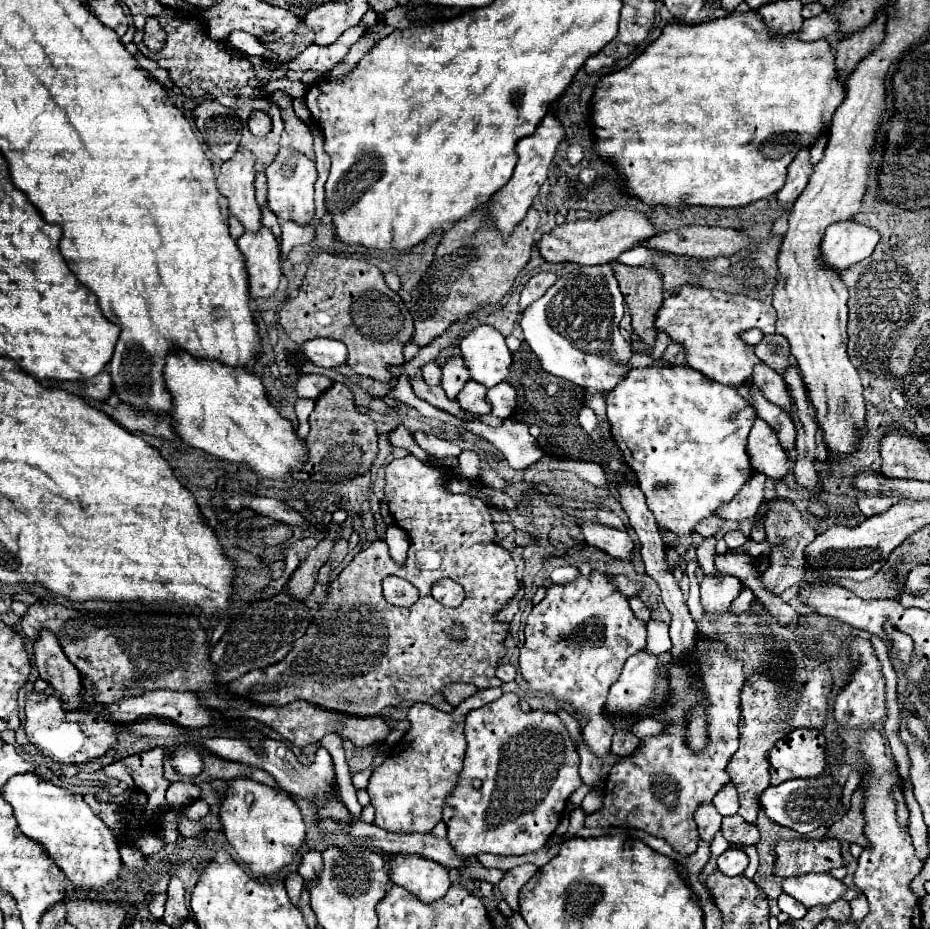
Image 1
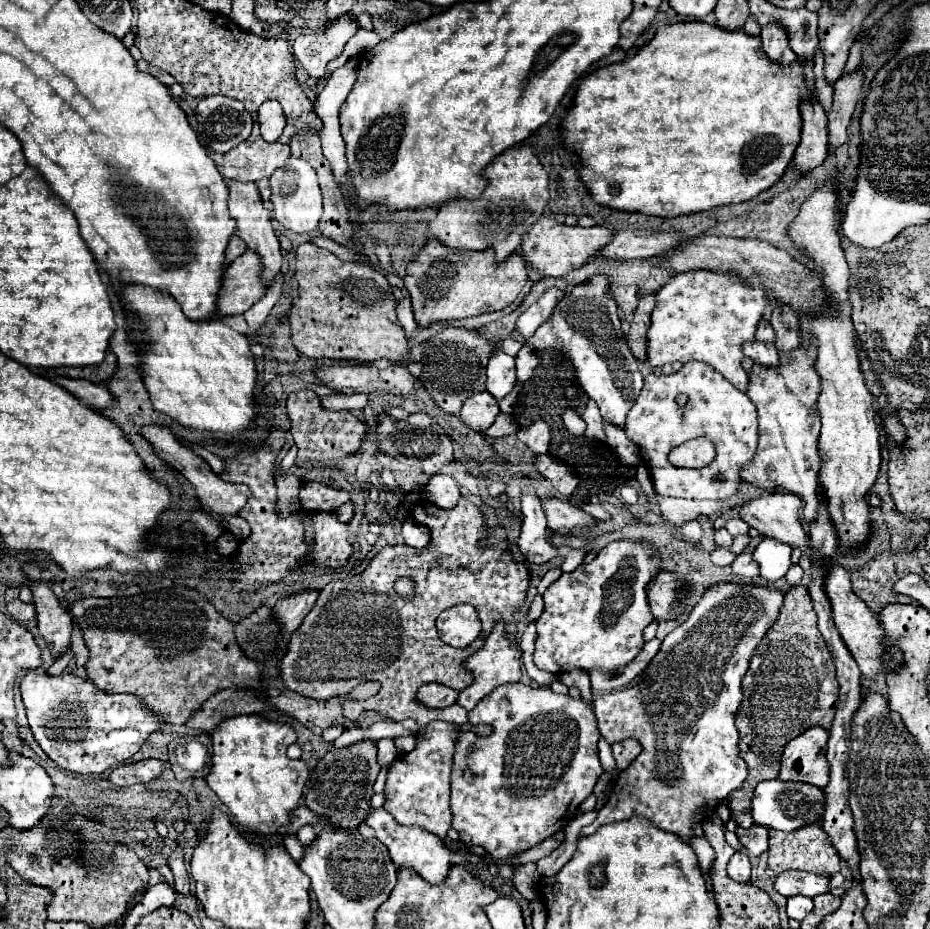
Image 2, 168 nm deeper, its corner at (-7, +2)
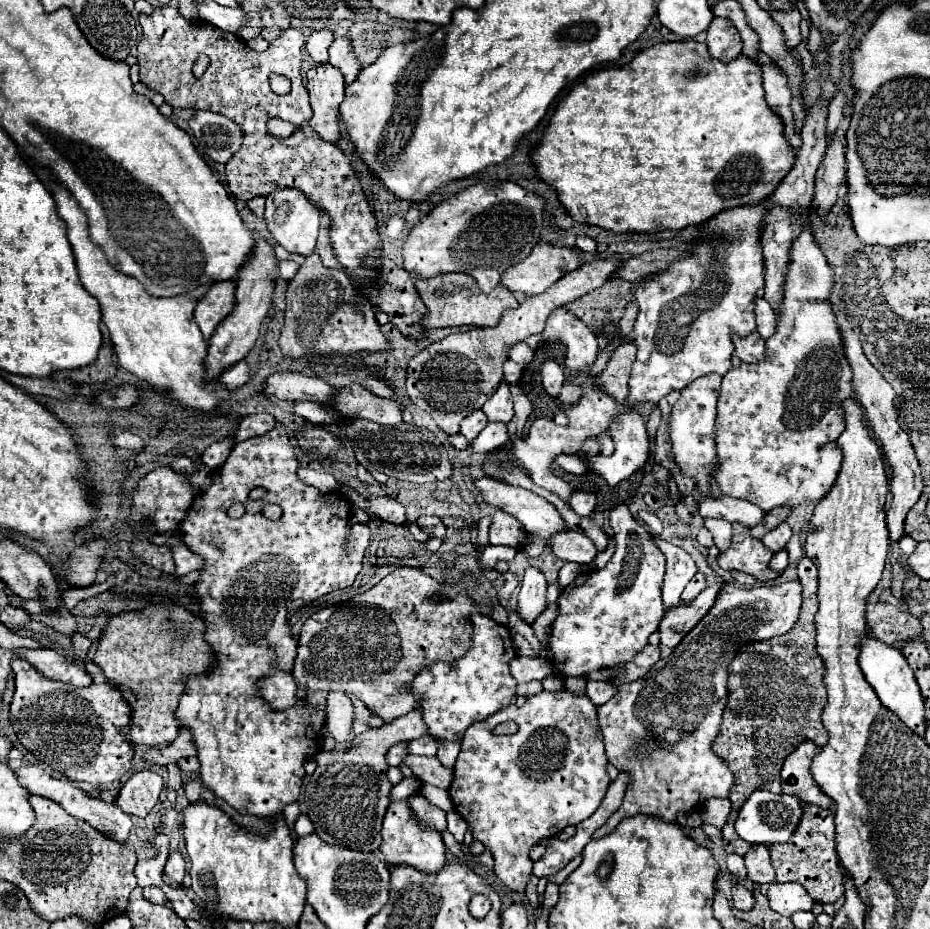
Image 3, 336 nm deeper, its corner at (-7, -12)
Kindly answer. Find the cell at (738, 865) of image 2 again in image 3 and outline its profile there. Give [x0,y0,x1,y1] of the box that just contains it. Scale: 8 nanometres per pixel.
[733,883,753,911]

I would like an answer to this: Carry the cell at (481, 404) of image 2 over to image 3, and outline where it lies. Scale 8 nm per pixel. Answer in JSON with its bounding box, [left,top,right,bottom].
[461,409,487,439]

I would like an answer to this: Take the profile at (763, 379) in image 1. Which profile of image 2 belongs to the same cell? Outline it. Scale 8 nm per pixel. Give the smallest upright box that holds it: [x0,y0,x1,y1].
[743,341,779,369]

